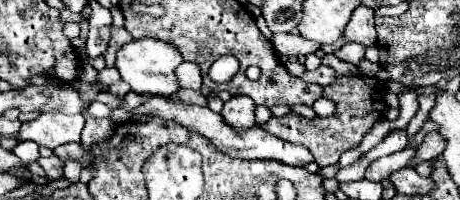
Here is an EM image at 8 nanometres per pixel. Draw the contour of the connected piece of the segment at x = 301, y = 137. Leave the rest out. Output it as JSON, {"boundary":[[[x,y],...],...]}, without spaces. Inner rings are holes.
{"boundary":[[[359,73],[359,75],[337,75],[335,79],[337,79],[335,83],[323,87],[323,97],[331,99],[335,103],[333,115],[307,119],[307,117],[289,113],[285,117],[271,117],[267,123],[261,125],[265,131],[273,133],[275,137],[279,137],[283,141],[291,141],[291,143],[311,149],[319,167],[335,165],[343,151],[357,147],[361,143],[361,139],[369,133],[369,129],[379,119],[383,119],[383,115],[387,111],[387,103],[385,103],[387,87],[377,77]],[[365,81],[373,81],[373,85],[369,85]]]}

